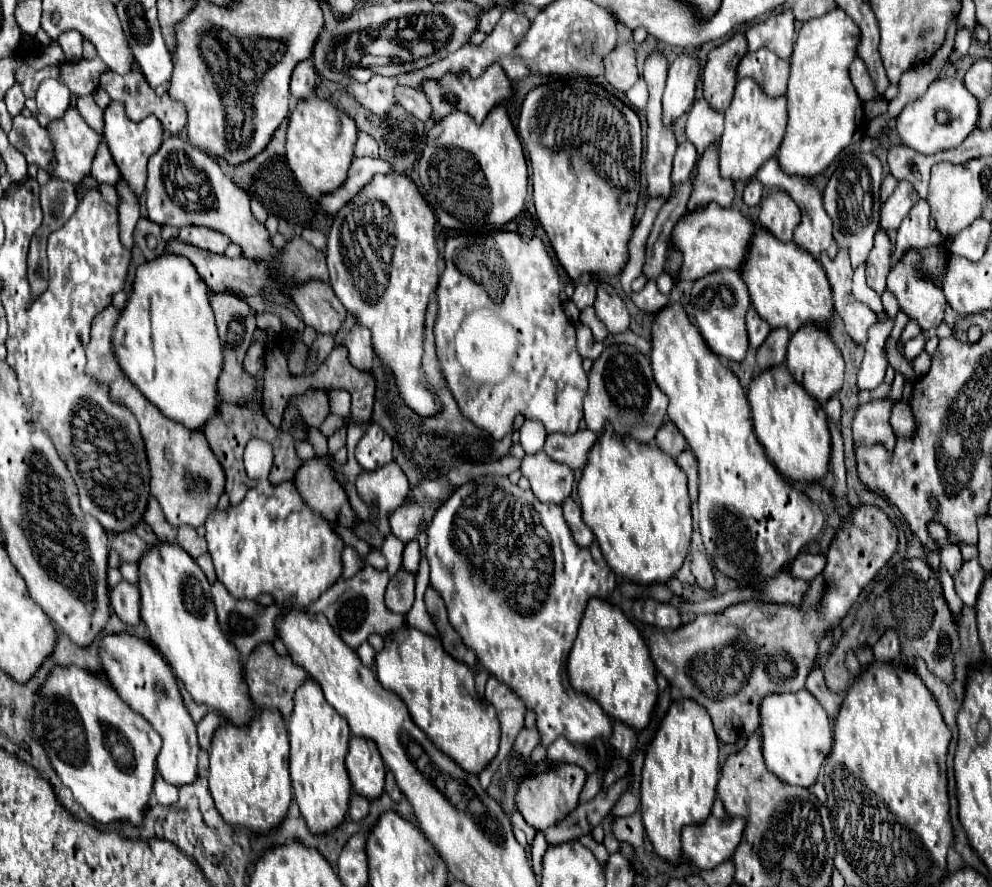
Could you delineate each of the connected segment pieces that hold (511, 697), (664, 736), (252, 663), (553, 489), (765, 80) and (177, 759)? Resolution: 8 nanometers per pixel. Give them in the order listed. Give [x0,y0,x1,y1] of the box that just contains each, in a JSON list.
[[479,675,525,789],[641,699,719,865],[245,643,309,719],[521,449,575,503],[737,49,789,97],[101,635,199,787]]

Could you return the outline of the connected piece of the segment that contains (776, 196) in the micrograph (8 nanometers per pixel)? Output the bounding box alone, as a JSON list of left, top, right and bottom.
[759,191,801,243]

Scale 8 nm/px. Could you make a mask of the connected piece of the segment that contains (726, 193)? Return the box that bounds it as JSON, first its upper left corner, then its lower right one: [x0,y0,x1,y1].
[687,145,733,211]

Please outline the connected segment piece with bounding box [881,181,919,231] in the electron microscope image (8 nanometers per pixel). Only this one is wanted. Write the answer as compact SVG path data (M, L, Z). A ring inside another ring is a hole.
M899 181L893 195L885 201L881 207L881 227L887 229L897 229L901 221L909 215L911 207L919 201L919 195L907 181Z

